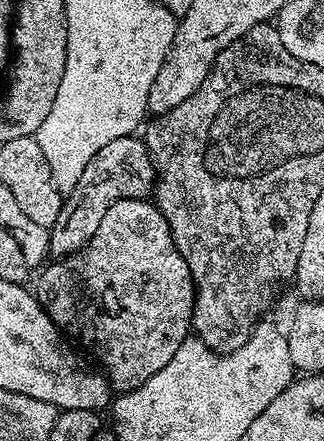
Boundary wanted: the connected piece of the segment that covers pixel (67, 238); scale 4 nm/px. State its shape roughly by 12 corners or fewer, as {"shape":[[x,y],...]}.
{"shape":[[135,134],[90,157],[50,228],[53,260],[83,249],[110,205],[158,182]]}

